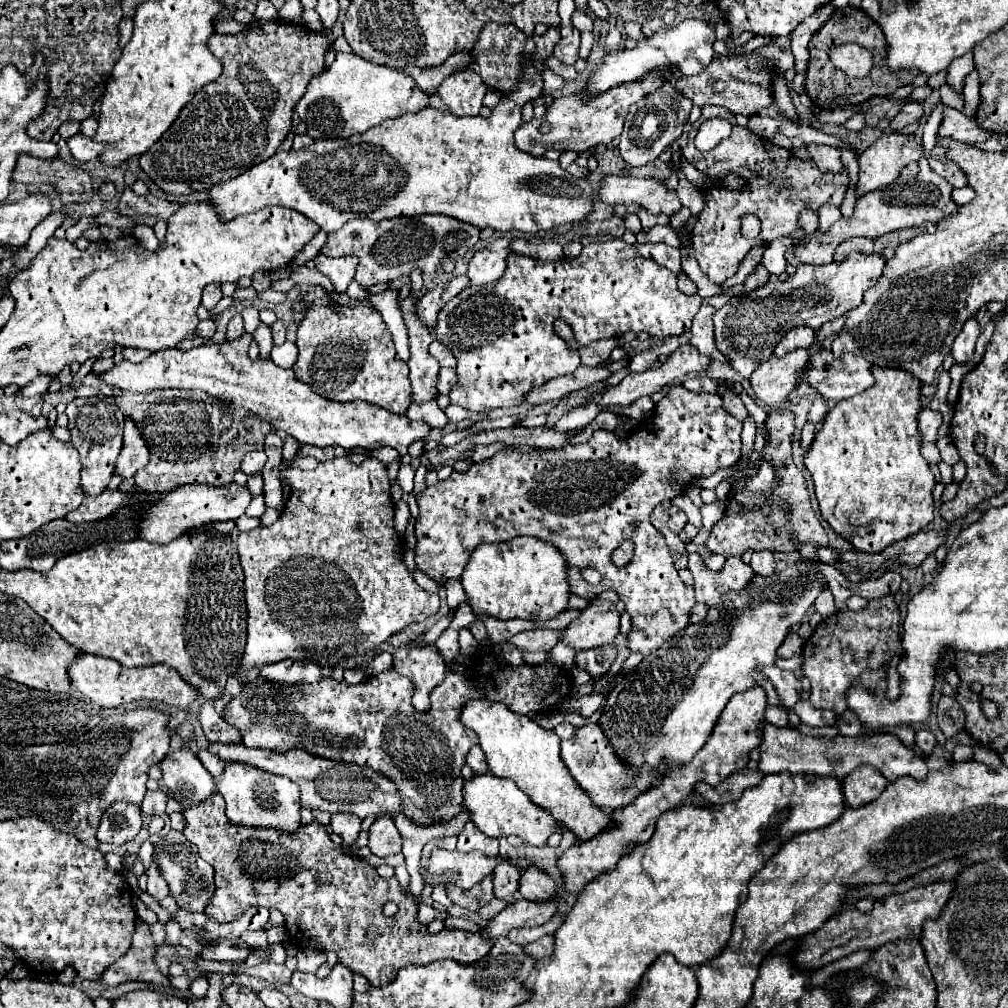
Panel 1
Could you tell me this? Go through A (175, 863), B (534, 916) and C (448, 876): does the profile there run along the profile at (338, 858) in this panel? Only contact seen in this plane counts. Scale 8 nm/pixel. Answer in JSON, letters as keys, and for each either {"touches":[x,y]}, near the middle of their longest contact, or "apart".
{"A":{"touches":[207,862]},"B":{"touches":[485,937]},"C":"apart"}

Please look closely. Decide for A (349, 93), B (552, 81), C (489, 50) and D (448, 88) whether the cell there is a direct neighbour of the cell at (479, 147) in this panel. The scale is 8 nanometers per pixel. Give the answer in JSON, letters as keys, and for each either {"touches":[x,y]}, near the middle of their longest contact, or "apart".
{"A":{"touches":[373,127]},"B":{"touches":[543,83]},"C":{"touches":[518,79]},"D":{"touches":[460,115]}}

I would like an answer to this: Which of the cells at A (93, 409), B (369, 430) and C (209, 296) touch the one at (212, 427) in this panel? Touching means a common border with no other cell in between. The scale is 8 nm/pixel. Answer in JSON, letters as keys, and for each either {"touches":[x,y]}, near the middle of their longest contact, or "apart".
{"A":{"touches":[118,406]},"B":{"touches":[190,389]},"C":"apart"}

